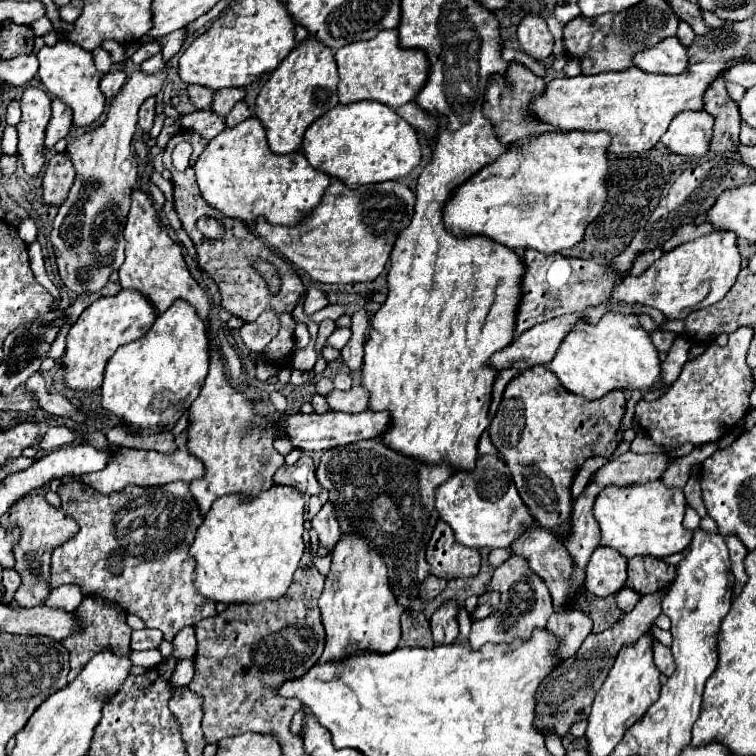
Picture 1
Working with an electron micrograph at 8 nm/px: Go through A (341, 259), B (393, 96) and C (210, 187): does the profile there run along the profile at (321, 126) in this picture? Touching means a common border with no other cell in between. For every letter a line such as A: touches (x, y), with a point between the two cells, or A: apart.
A: touches (365, 184)
B: touches (369, 100)
C: touches (313, 167)

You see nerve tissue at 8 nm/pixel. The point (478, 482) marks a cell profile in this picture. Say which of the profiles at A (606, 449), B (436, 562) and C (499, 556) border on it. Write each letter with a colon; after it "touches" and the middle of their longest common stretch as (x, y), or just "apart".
A: touches (516, 487)
B: touches (454, 538)
C: touches (500, 547)

